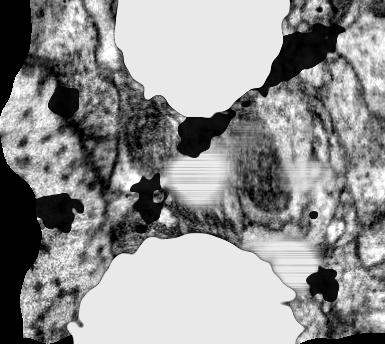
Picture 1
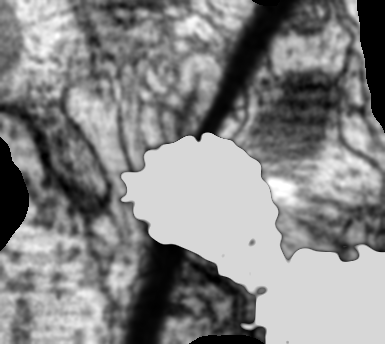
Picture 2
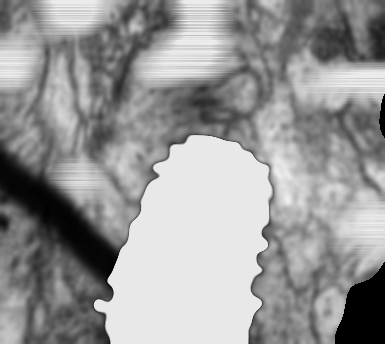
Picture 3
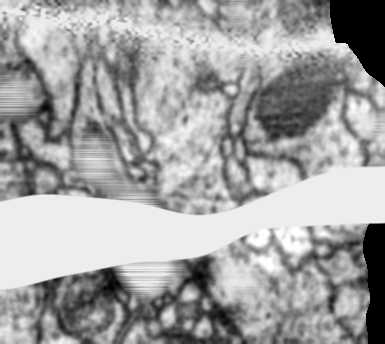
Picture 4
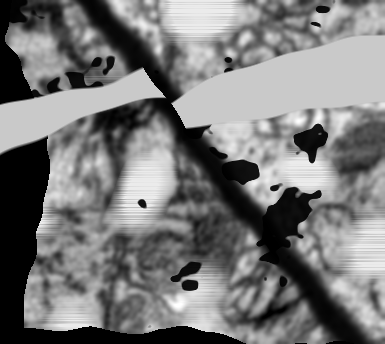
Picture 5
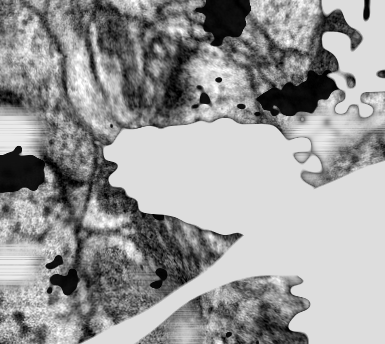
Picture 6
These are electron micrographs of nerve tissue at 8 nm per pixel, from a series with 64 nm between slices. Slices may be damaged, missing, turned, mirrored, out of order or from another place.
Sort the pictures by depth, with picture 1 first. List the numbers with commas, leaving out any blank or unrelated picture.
1, 6, 3, 5, 4, 2

